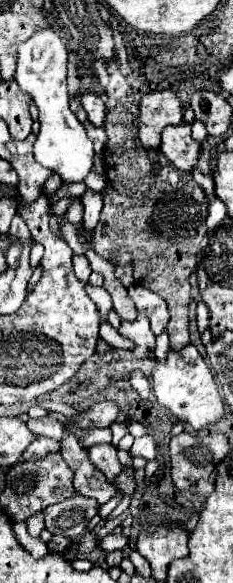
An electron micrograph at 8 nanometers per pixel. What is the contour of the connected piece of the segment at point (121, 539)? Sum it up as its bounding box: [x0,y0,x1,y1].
[101,533,129,551]

